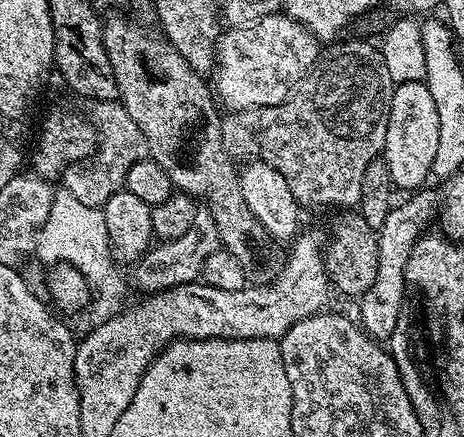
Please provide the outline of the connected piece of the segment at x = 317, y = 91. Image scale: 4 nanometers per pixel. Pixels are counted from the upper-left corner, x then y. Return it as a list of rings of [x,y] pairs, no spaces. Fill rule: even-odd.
[[[357,44],[324,60],[279,106],[247,108],[229,118],[233,120],[226,119],[221,125],[221,136],[233,136],[234,153],[246,152],[246,157],[265,160],[279,170],[279,174],[287,178],[287,186],[291,186],[291,194],[295,194],[298,205],[335,203],[342,204],[345,210],[353,210],[357,208],[363,190],[363,174],[367,174],[367,166],[382,155],[377,144],[384,144],[387,138],[388,112],[395,83],[380,51],[369,44]]]

